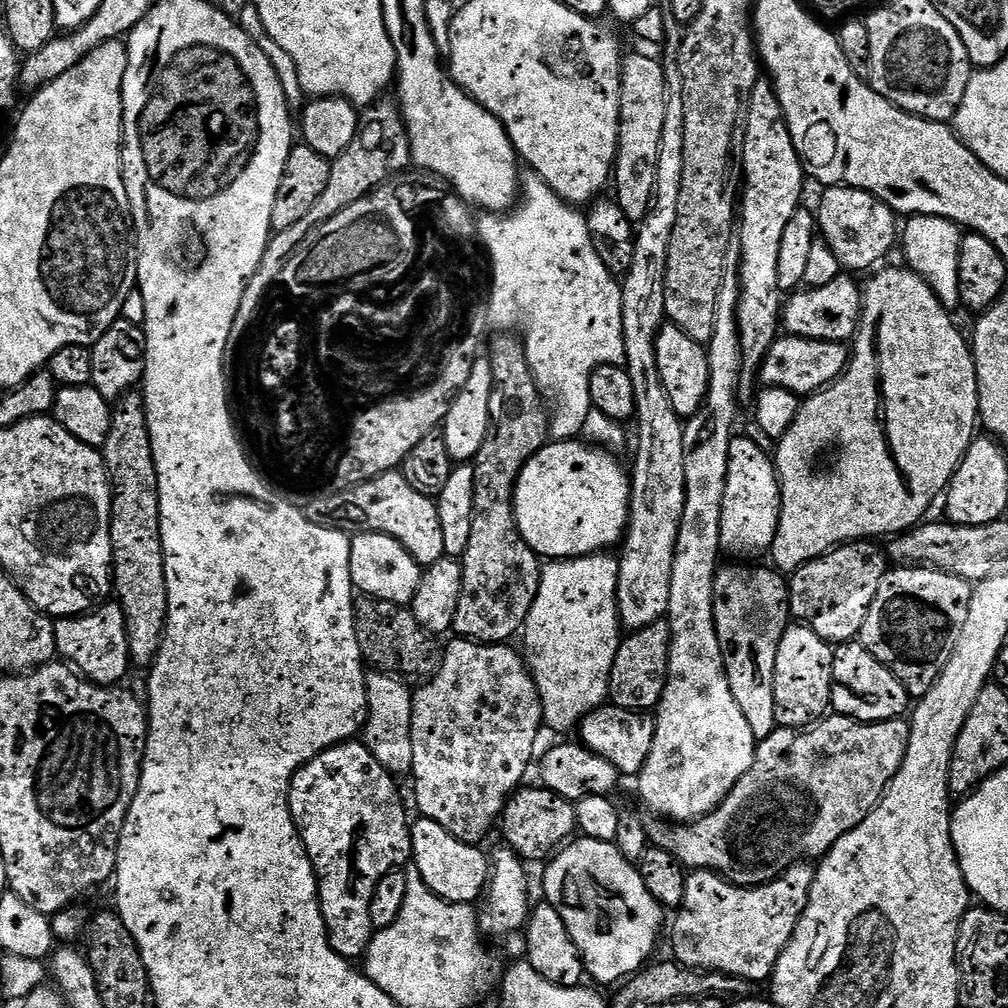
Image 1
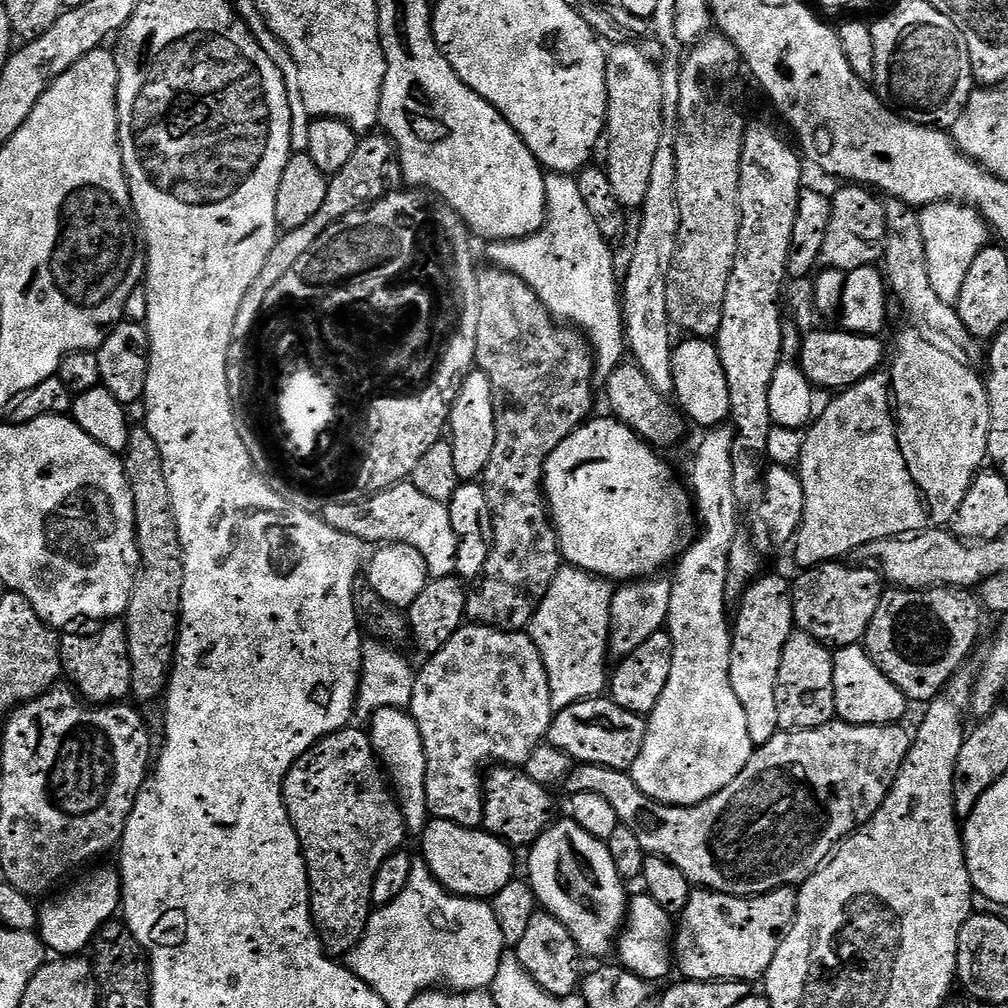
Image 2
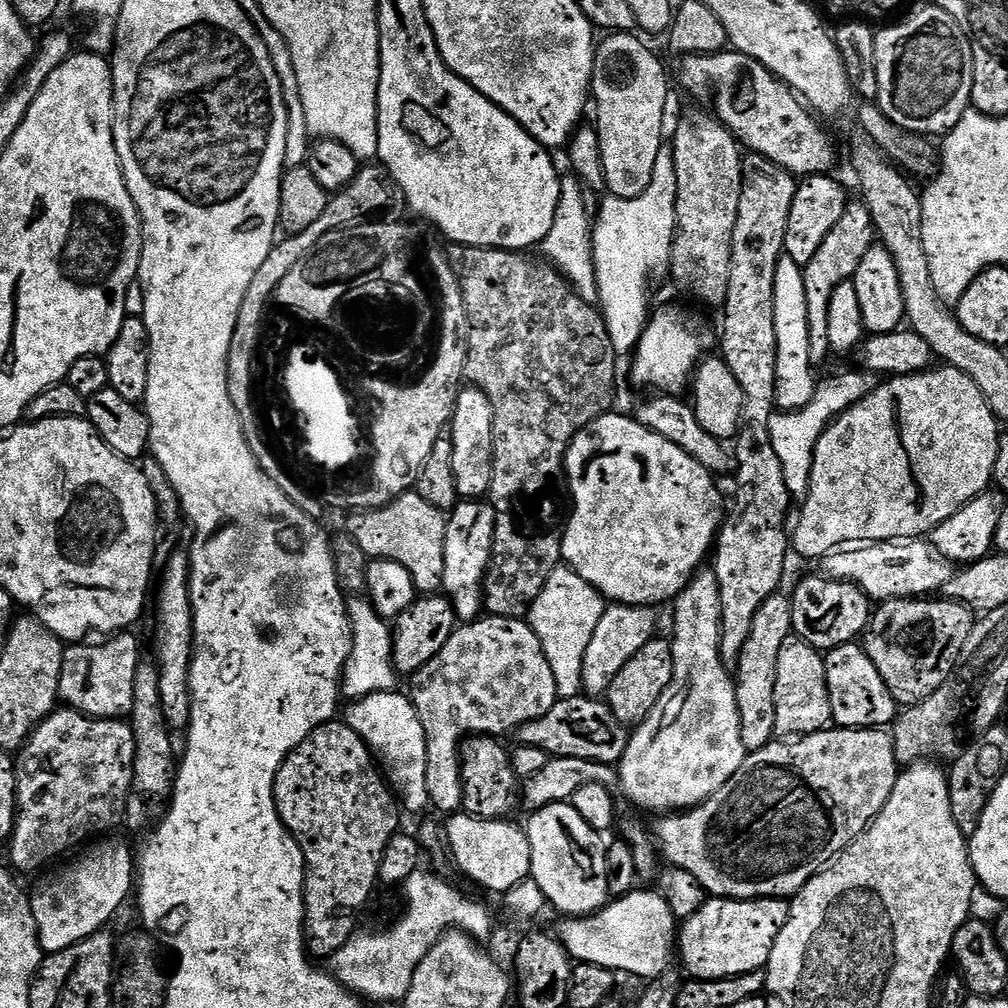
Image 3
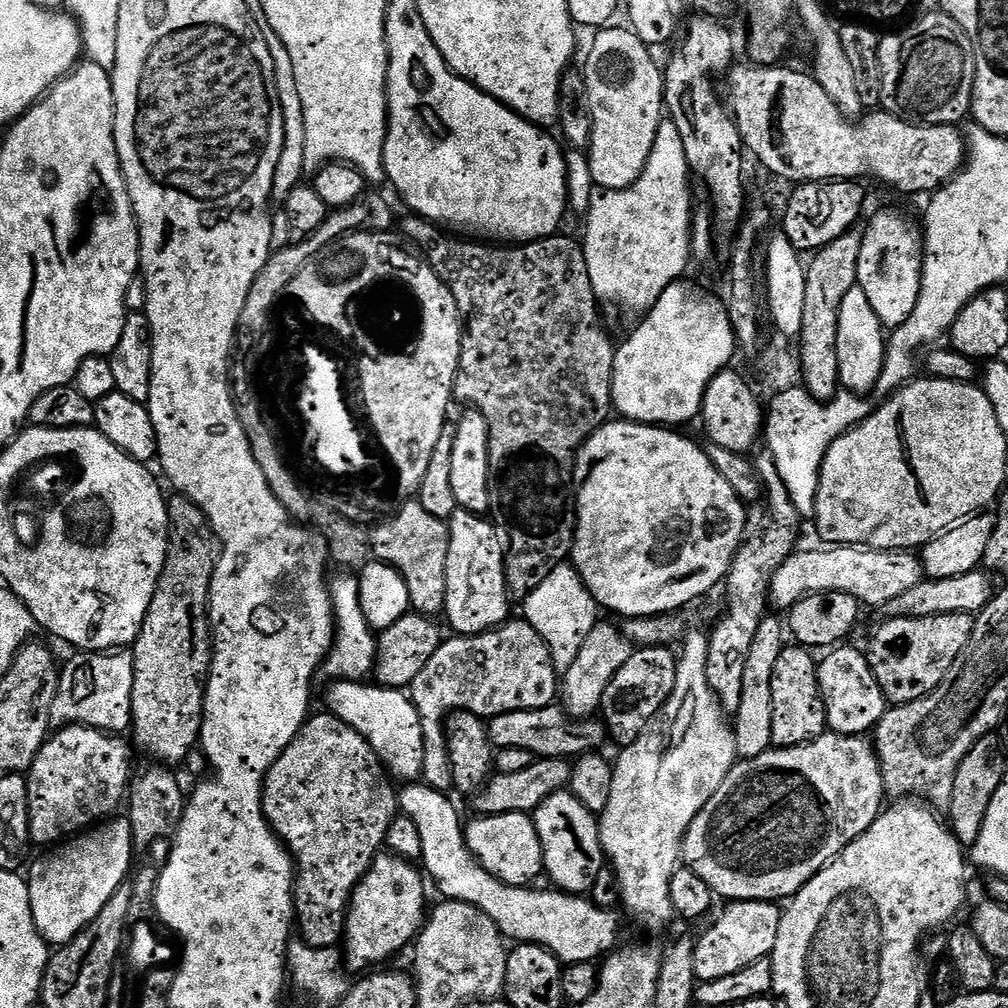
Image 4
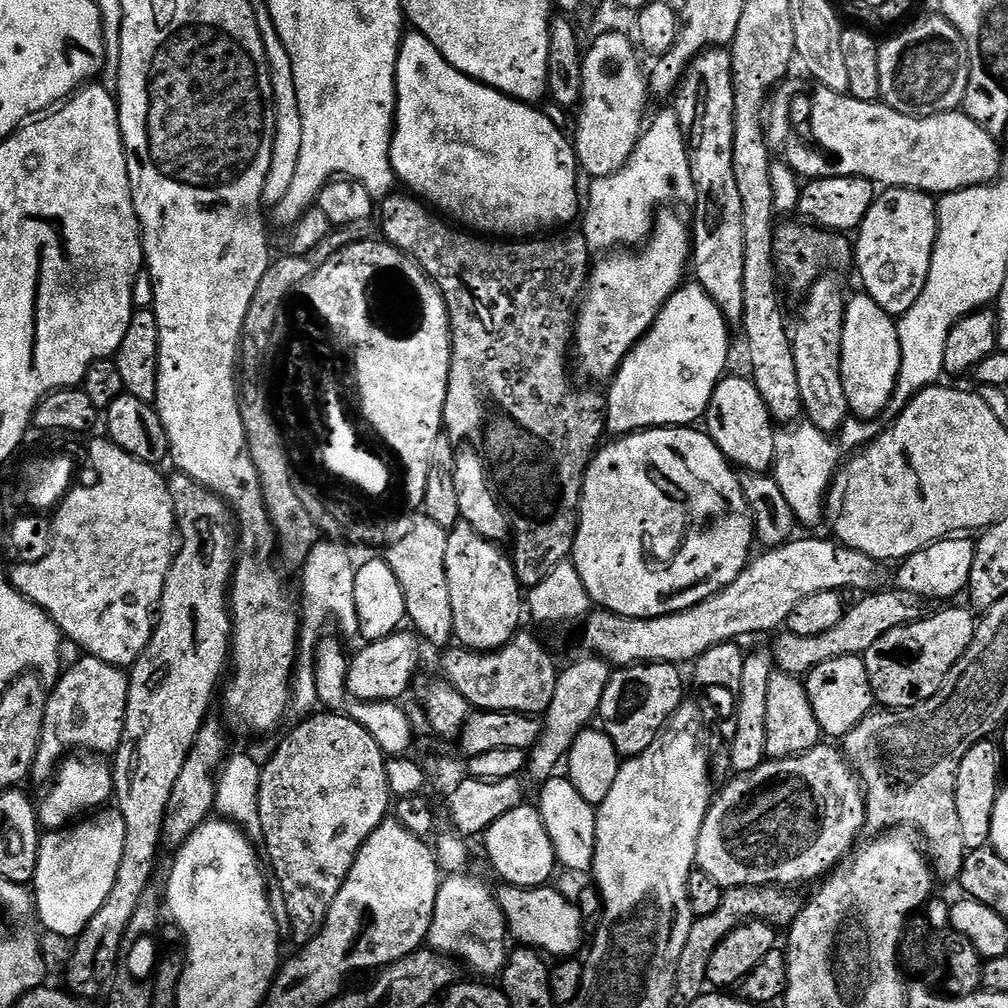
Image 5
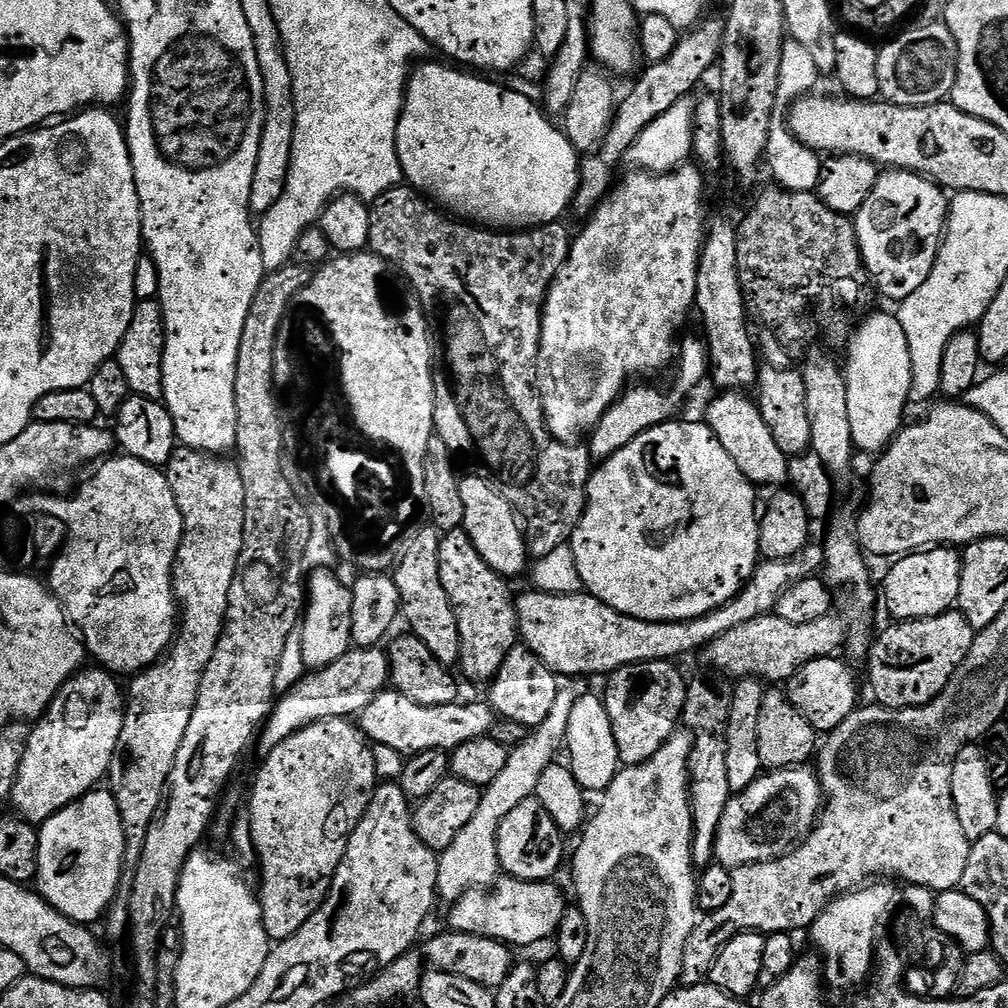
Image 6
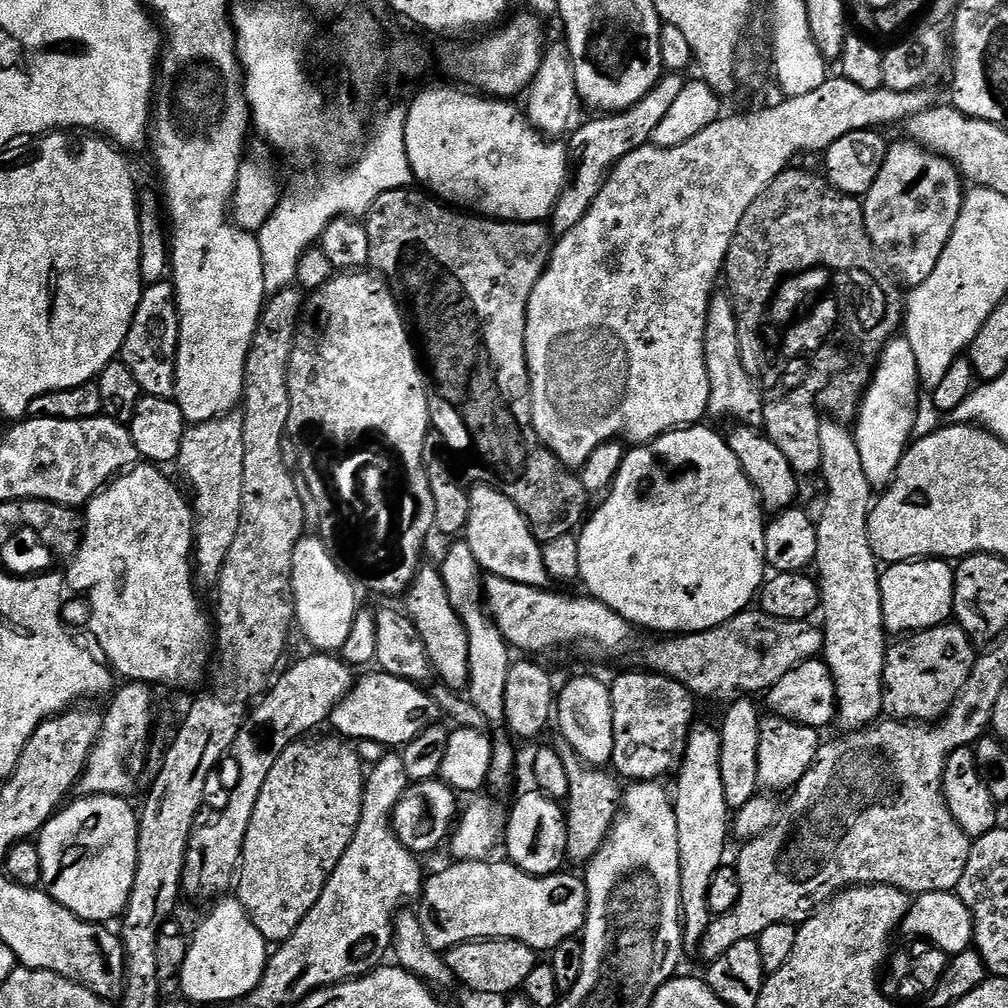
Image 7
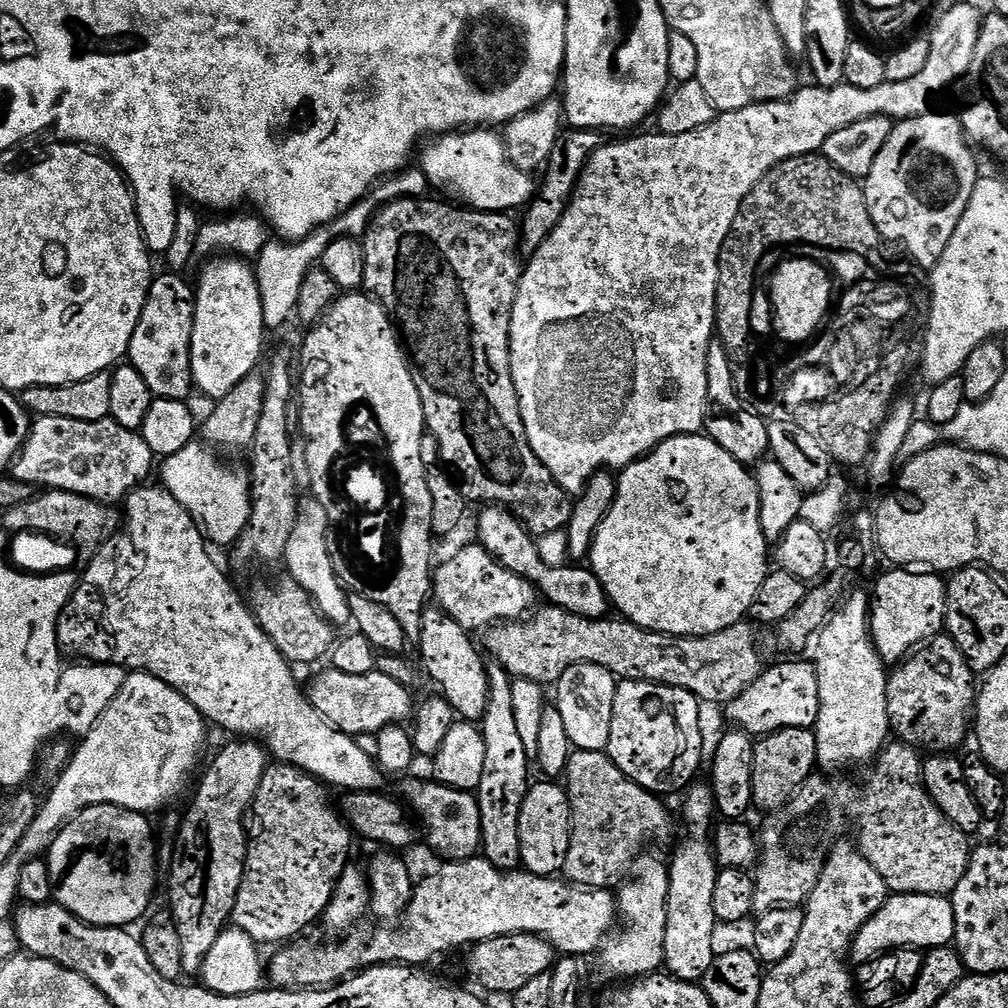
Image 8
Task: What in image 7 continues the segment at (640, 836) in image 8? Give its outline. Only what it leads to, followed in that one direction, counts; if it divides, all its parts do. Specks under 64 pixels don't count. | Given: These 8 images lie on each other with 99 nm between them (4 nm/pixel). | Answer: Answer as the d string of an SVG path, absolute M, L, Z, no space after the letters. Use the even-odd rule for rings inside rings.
M559 732L555 733L550 740L564 765L566 766L566 778L570 778L570 793L578 794L584 792L584 804L569 803L566 808L566 819L568 821L568 860L571 863L587 865L598 854L598 850L604 845L612 826L616 822L618 809L622 804L622 788L616 785L615 775L607 776L607 771L596 766L589 766L576 755L576 751L566 738Z

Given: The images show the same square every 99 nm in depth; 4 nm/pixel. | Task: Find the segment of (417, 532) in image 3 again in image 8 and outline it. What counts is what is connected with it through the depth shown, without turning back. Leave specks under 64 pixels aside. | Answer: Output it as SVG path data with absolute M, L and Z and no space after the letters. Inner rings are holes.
M435 606L425 607L418 645L420 660L424 663L423 671L428 674L439 695L450 702L459 719L479 722L484 718L488 701L488 669L477 641L475 644L468 636L471 636L469 629L458 626L454 618Z

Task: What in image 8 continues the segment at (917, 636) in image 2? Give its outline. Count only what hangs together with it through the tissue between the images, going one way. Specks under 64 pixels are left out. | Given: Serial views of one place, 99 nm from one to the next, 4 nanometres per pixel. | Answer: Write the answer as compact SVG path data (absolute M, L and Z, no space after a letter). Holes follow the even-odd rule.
M933 636L923 646L915 649L907 658L891 669L888 678L888 713L890 726L895 739L901 744L910 744L917 750L925 750L932 754L948 754L964 740L964 735L970 732L970 717L974 712L977 681L972 668L966 662L962 650L947 636Z

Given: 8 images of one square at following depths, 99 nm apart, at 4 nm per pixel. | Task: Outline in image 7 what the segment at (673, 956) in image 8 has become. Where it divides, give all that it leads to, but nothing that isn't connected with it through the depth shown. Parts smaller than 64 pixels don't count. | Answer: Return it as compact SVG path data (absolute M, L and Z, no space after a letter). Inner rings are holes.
M695 725L688 734L686 754L683 756L683 762L680 763L676 772L676 788L673 791L673 804L675 806L675 818L678 821L678 852L679 852L679 874L680 874L680 889L682 890L682 902L680 903L680 911L682 913L682 923L684 925L684 947L688 950L699 949L702 938L706 934L708 925L712 923L714 917L708 911L708 895L710 894L710 878L714 878L714 874L723 867L725 863L724 856L726 854L726 844L728 842L728 832L730 836L730 825L732 822L732 814L726 802L726 794L723 793L722 772L721 772L721 736L719 729L712 726Z

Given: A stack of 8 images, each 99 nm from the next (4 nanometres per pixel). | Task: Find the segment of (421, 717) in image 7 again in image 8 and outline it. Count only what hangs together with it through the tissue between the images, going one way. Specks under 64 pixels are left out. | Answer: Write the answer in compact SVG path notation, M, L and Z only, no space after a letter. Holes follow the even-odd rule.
M331 666L325 668L325 672L320 672L313 678L309 688L307 685L306 695L314 710L318 710L318 714L325 716L330 724L345 732L346 735L357 737L362 734L375 734L381 732L387 724L399 724L413 715L413 693L392 678L386 677L385 674L378 671L370 674L342 674L342 670L337 668Z

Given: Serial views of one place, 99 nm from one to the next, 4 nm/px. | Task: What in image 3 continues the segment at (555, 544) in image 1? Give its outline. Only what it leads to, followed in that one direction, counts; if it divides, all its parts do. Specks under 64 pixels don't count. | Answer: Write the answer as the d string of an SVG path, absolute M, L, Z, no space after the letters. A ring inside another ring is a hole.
M605 414L598 417L594 422L590 422L582 429L581 432L570 443L568 443L568 451L564 454L564 475L567 483L572 484L572 500L576 503L576 509L572 512L572 517L566 520L568 529L563 529L563 547L562 556L566 561L567 567L573 568L582 578L586 578L586 582L590 582L590 586L594 586L600 595L609 601L618 604L639 604L641 606L660 606L663 600L668 602L675 601L686 585L692 581L692 577L701 571L704 559L709 559L710 553L713 551L717 535L722 527L722 521L726 516L726 500L720 497L720 492L716 489L713 473L707 468L702 467L696 459L690 454L686 454L686 450L682 450L678 446L674 446L674 442L670 442L666 438L662 438L662 434L650 431L646 426L642 426L631 415L628 416L612 416L613 414Z

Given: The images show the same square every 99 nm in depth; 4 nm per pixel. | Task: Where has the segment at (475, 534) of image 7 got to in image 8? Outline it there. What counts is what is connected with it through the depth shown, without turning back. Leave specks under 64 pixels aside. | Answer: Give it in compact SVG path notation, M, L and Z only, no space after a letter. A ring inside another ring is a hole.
M488 506L483 509L480 521L476 524L476 532L480 547L496 559L506 570L518 574L523 580L530 581L537 593L544 596L549 605L561 608L570 614L578 614L578 618L590 618L591 620L603 620L609 615L610 605L604 584L598 582L598 578L588 566L565 566L555 568L546 566L538 554L538 546L531 532L512 515L506 508Z

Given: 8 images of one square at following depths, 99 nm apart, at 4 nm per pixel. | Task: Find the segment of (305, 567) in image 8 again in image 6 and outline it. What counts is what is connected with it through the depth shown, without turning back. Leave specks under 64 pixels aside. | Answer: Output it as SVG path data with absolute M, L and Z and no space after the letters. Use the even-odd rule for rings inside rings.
M332 570L313 571L306 580L306 607L302 613L302 658L308 670L338 662L353 647L352 590Z

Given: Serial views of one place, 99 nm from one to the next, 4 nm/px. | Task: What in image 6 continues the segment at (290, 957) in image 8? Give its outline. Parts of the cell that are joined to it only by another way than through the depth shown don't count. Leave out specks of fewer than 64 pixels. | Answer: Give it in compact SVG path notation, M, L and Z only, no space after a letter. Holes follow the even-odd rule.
M511 878L497 879L494 890L473 890L464 893L451 905L447 927L454 932L471 936L488 936L506 945L524 948L527 944L540 944L544 939L555 937L566 901L552 882L529 882Z

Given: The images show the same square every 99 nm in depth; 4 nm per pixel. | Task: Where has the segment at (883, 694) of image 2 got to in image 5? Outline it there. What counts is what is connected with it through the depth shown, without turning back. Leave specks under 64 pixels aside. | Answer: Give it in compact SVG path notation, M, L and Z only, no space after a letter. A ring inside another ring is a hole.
M843 656L830 658L830 662L822 662L822 666L814 666L806 676L806 687L810 706L814 706L814 718L818 718L818 726L825 737L843 738L874 708L874 697L870 686L870 674L866 674L866 666L859 656Z

